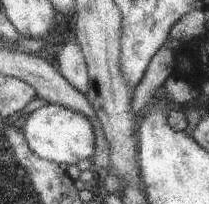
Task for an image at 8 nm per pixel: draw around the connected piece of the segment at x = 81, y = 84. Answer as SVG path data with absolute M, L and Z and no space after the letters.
M74 38L65 39L58 54L59 73L82 94L89 85L87 64L81 51L81 46Z

